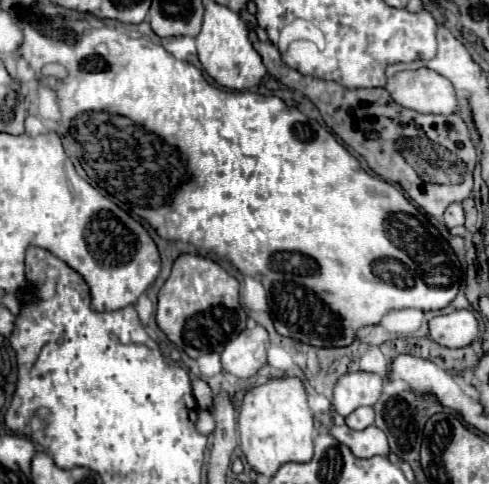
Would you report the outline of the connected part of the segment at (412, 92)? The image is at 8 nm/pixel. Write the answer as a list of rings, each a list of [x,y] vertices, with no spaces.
[[[427,67],[395,73],[387,79],[385,89],[395,103],[419,113],[457,113],[457,97],[451,83]]]

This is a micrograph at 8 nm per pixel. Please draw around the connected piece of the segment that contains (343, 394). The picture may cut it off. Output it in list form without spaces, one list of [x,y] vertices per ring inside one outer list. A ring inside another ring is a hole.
[[[357,371],[345,373],[333,389],[333,407],[339,415],[347,417],[355,407],[375,405],[383,389],[383,379],[377,373]]]

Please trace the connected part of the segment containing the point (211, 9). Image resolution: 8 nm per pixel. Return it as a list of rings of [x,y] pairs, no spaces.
[[[213,1],[205,3],[205,19],[203,19],[201,33],[197,35],[197,53],[199,53],[199,61],[203,69],[207,71],[207,75],[227,89],[237,89],[237,91],[251,89],[259,85],[267,73],[257,51],[253,49],[247,37],[245,19],[233,13],[231,9],[219,3],[213,3]]]

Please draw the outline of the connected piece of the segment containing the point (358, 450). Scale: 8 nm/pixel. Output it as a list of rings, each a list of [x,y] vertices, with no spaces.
[[[333,425],[329,429],[329,433],[341,441],[343,445],[347,445],[351,449],[353,455],[357,457],[373,457],[373,455],[387,455],[389,447],[387,447],[387,439],[383,435],[383,431],[379,431],[375,425],[355,431],[349,429],[347,425]]]

